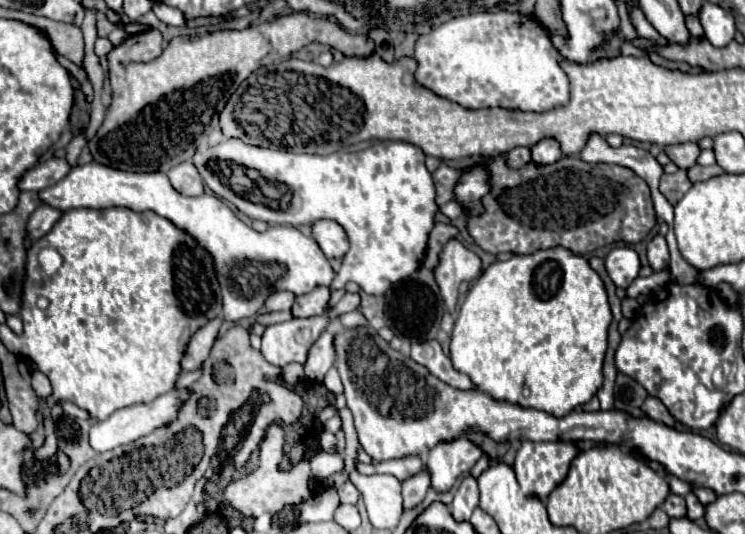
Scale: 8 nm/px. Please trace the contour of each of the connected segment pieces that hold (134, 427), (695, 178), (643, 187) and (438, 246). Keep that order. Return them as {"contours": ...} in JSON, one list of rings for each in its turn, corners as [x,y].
{"contours":[[[[174,387],[166,395],[160,395],[154,401],[150,401],[148,405],[140,403],[140,405],[132,405],[132,407],[126,407],[126,409],[118,409],[110,419],[100,421],[90,429],[90,445],[92,445],[92,449],[94,451],[110,451],[110,449],[118,447],[118,445],[126,445],[126,443],[132,443],[132,441],[136,441],[136,439],[140,439],[144,435],[150,435],[158,427],[166,427],[168,423],[172,423],[172,419],[176,419],[180,407],[188,401],[188,395],[192,395],[190,389]]],[[[696,165],[696,167],[688,169],[688,175],[690,175],[692,183],[704,181],[704,179],[712,179],[716,175],[722,175],[722,173],[724,173],[724,169],[720,165],[712,165],[712,167],[700,167],[700,165]]],[[[498,155],[494,159],[482,157],[482,163],[490,171],[490,193],[484,197],[484,207],[486,211],[478,217],[468,215],[468,231],[474,237],[474,241],[488,253],[520,253],[520,255],[530,255],[532,251],[540,249],[554,249],[554,247],[564,247],[576,255],[586,255],[592,261],[592,267],[598,271],[604,289],[608,293],[608,301],[612,305],[612,323],[620,323],[622,313],[620,313],[620,299],[616,297],[616,287],[606,275],[604,261],[598,259],[588,247],[604,247],[610,243],[632,243],[636,245],[642,241],[652,227],[656,225],[656,211],[654,203],[650,197],[650,187],[644,179],[640,179],[632,169],[620,167],[620,165],[610,165],[610,163],[598,163],[598,171],[594,165],[584,163],[582,159],[574,157],[562,157],[560,161],[552,165],[536,165],[528,163],[520,171],[508,169],[504,163],[504,155]]],[[[436,223],[432,233],[430,233],[430,239],[428,239],[428,247],[426,247],[426,257],[424,257],[424,267],[428,271],[434,271],[436,265],[438,265],[438,255],[440,251],[444,249],[446,241],[456,237],[458,229],[452,227],[452,225],[444,225],[444,223]]]]}

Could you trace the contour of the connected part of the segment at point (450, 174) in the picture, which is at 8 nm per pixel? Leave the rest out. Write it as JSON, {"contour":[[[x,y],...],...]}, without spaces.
{"contour":[[[442,163],[434,173],[432,173],[432,179],[434,179],[434,187],[436,187],[436,203],[438,205],[444,205],[452,199],[452,191],[454,191],[454,183],[456,179],[460,177],[460,171],[458,169],[452,169],[448,167],[446,163]]]}

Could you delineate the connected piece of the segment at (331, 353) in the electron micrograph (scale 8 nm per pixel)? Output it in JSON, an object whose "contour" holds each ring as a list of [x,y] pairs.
{"contour":[[[324,331],[324,333],[320,335],[320,339],[310,347],[308,361],[306,361],[306,365],[304,365],[304,369],[306,369],[306,379],[322,381],[324,375],[328,373],[328,369],[332,367],[334,359],[336,359],[334,333]]]}

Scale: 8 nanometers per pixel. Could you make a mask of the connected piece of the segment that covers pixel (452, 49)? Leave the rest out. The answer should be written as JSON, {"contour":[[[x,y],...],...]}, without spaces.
{"contour":[[[498,11],[498,13],[472,13],[472,15],[464,15],[464,17],[456,17],[450,19],[448,23],[442,23],[440,27],[432,29],[426,35],[420,35],[416,45],[414,45],[414,59],[418,63],[418,73],[420,73],[420,85],[424,85],[426,89],[434,91],[434,93],[442,93],[448,89],[454,89],[454,85],[462,85],[462,97],[466,93],[466,99],[450,99],[450,101],[464,101],[460,105],[466,105],[466,109],[484,109],[484,107],[502,107],[502,109],[514,109],[514,111],[534,111],[534,113],[546,113],[552,111],[556,107],[562,107],[568,103],[570,93],[568,93],[568,77],[564,75],[562,67],[560,67],[560,53],[556,51],[556,47],[550,41],[550,33],[546,27],[542,27],[540,21],[536,21],[532,15],[520,15],[520,13],[510,13],[510,11]]]}

